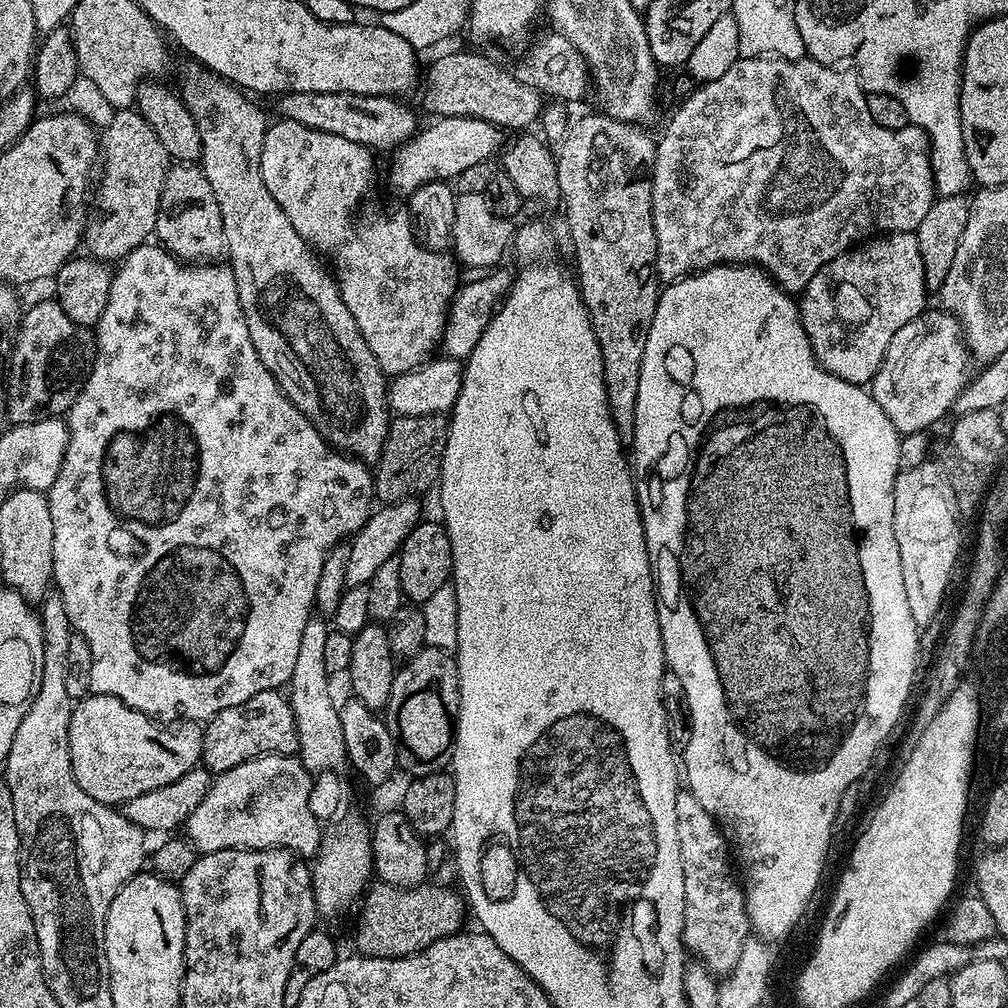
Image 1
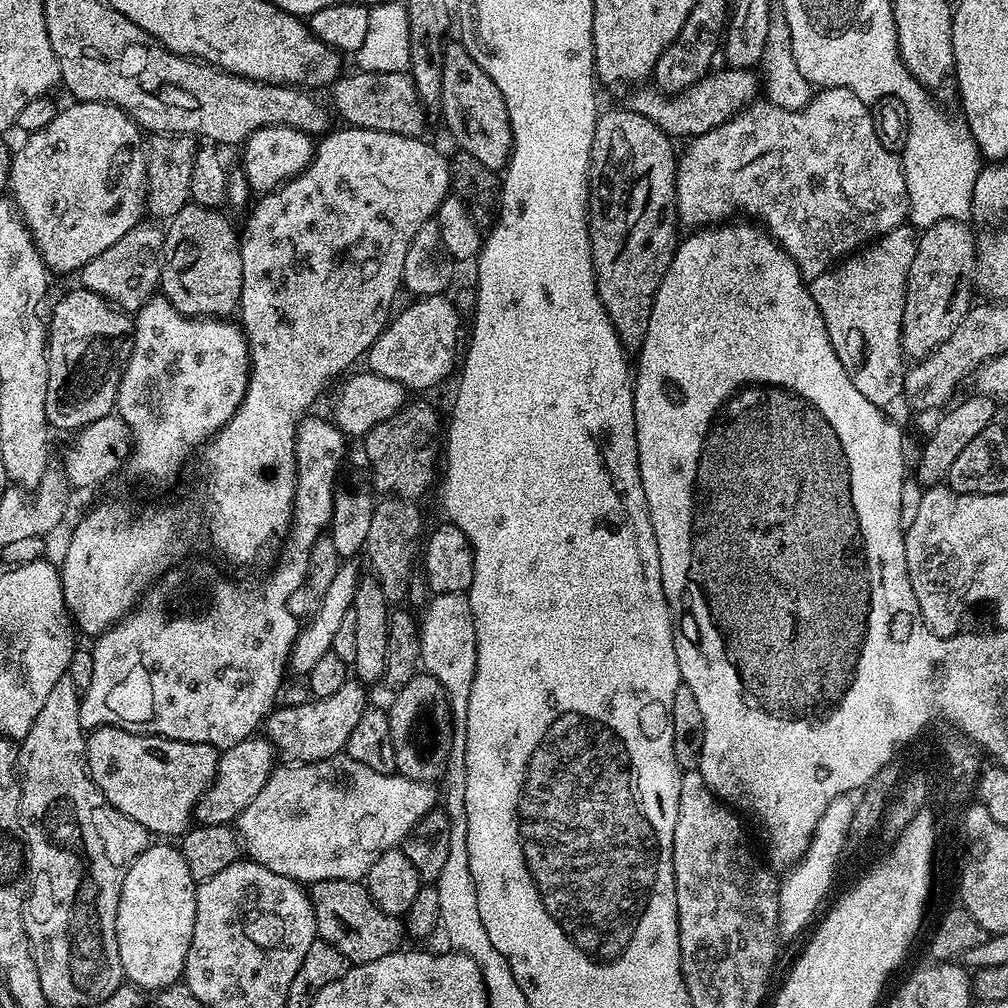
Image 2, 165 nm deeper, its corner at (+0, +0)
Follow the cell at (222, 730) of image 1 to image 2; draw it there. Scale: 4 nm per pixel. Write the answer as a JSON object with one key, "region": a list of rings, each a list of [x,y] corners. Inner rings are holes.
{"region":[[[350,678],[344,683],[342,690],[338,690],[338,694],[330,694],[330,698],[325,700],[312,698],[309,699],[309,704],[300,704],[297,708],[273,707],[262,724],[263,730],[268,731],[266,733],[268,743],[277,753],[285,752],[289,756],[287,758],[289,761],[302,764],[315,764],[317,760],[341,755],[348,747],[350,733],[354,730],[354,726],[358,724],[358,718],[362,718],[364,713],[366,707],[364,692],[366,692],[365,685],[355,678]]]}

